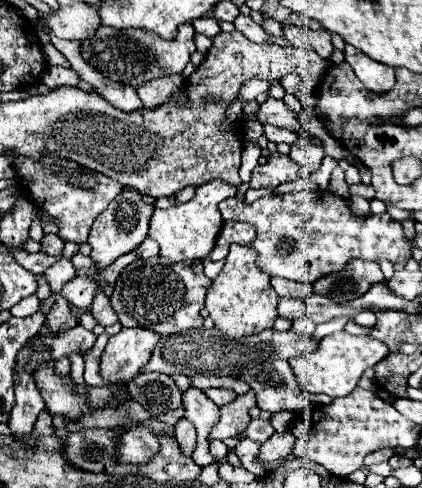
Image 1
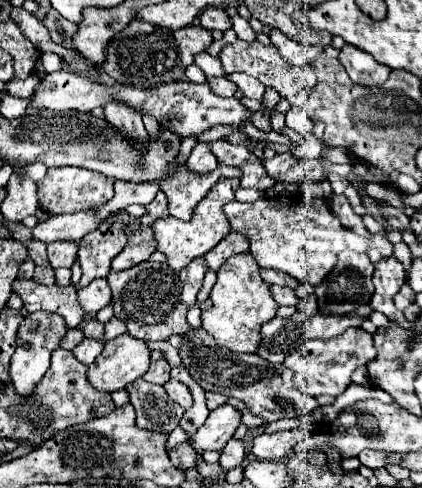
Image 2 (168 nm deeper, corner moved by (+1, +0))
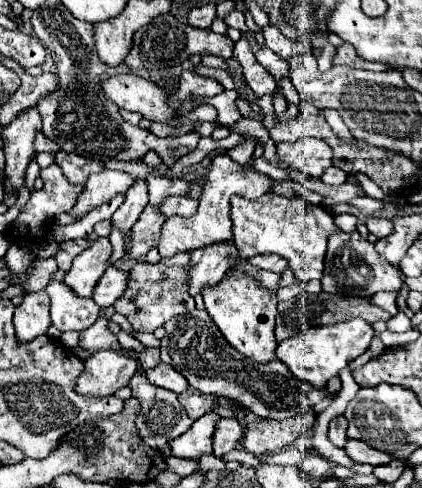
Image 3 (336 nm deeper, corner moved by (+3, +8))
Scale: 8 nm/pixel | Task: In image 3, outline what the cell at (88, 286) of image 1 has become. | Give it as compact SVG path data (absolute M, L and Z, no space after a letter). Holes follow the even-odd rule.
M110 266L104 272L104 276L100 278L100 282L96 284L92 300L102 308L112 306L124 294L124 290L128 286L128 276L130 276L128 270L120 270L120 268Z

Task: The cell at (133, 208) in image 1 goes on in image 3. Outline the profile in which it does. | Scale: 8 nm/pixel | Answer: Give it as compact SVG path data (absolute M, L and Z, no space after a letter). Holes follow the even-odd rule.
M108 238L96 240L90 248L86 248L80 256L74 258L72 268L64 276L64 284L76 292L76 296L92 298L94 286L108 268L108 260L112 254L112 244L108 244Z

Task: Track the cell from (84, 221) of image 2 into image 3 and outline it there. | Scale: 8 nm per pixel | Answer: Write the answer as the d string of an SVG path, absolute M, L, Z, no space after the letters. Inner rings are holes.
M104 170L96 176L90 176L86 182L86 190L80 194L78 204L72 208L72 216L86 216L90 210L98 208L102 202L114 198L120 192L126 192L134 180L124 172L114 172L114 170Z

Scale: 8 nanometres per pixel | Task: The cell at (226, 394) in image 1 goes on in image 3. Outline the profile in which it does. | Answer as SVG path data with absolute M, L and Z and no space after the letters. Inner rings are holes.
M188 388L188 392L178 394L178 400L180 400L180 404L184 406L186 414L188 414L192 420L198 420L200 416L204 416L204 414L212 408L216 396L208 396L208 394L196 392L194 388Z

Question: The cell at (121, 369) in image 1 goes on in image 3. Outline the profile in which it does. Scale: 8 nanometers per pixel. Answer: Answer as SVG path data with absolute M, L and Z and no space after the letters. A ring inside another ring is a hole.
M100 350L84 362L84 372L76 380L76 392L82 396L92 396L92 398L112 396L116 390L128 386L128 380L134 374L136 374L136 360L132 356L120 354L114 350Z

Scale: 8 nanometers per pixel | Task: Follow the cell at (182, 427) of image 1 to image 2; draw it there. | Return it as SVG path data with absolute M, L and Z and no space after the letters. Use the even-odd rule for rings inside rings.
M184 442L170 450L170 460L174 466L188 470L188 468L196 466L196 452L194 452L194 448L190 448L190 442Z

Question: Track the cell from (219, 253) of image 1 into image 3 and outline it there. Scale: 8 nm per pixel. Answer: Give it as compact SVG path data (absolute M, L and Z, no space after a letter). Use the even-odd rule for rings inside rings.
M232 242L212 244L190 252L190 270L188 270L188 292L190 296L198 294L204 286L218 284L226 272L238 262L238 250Z

